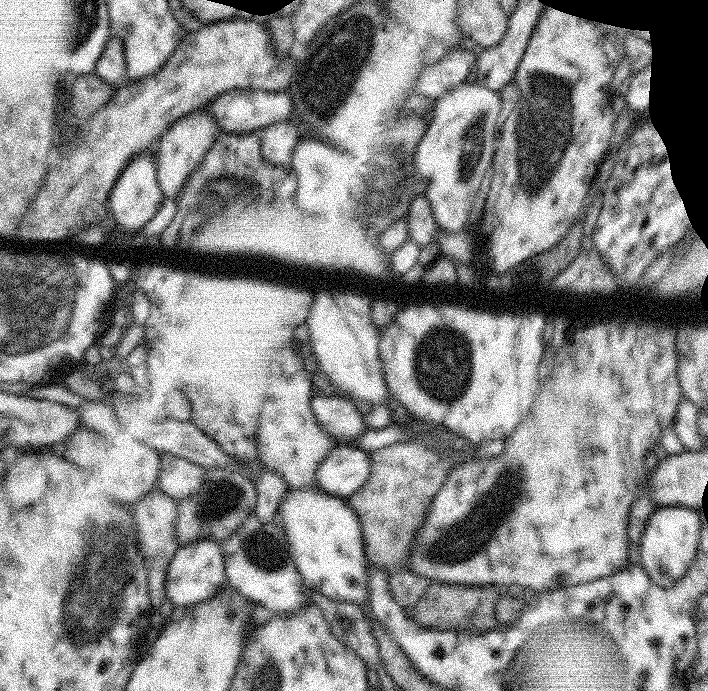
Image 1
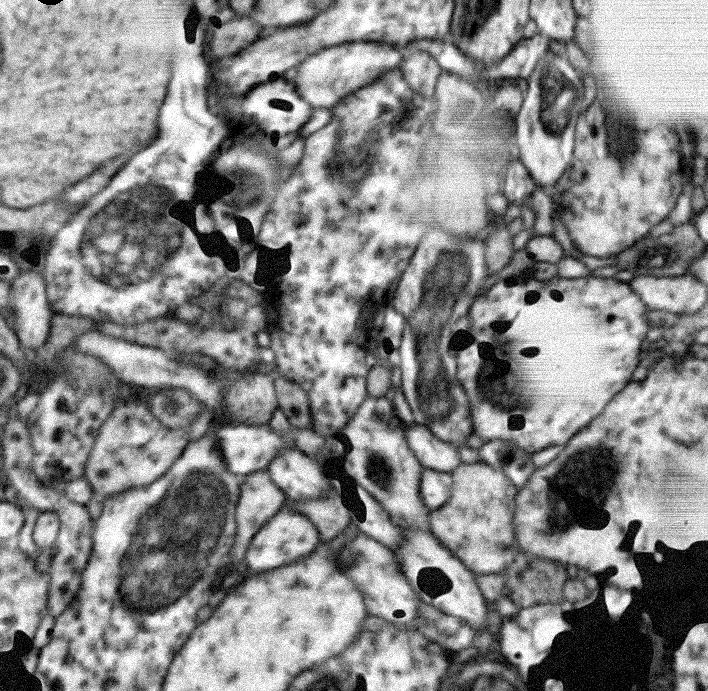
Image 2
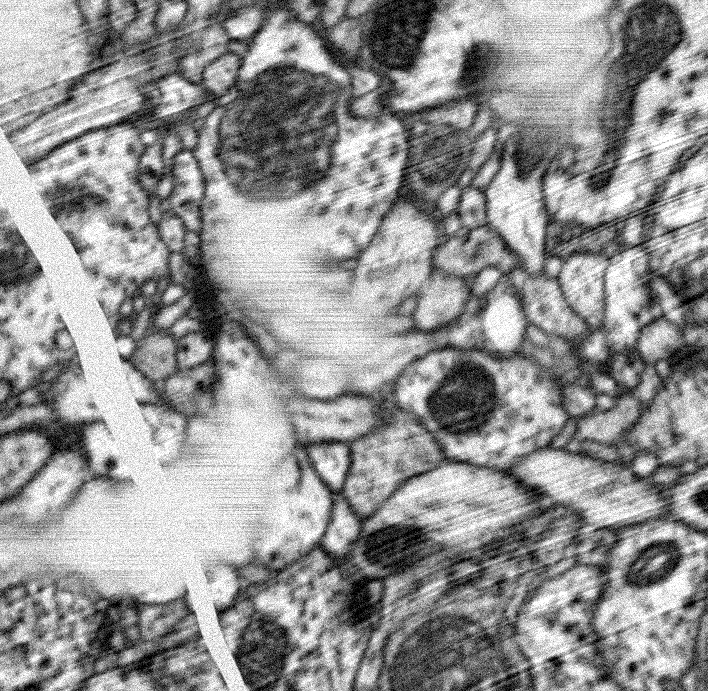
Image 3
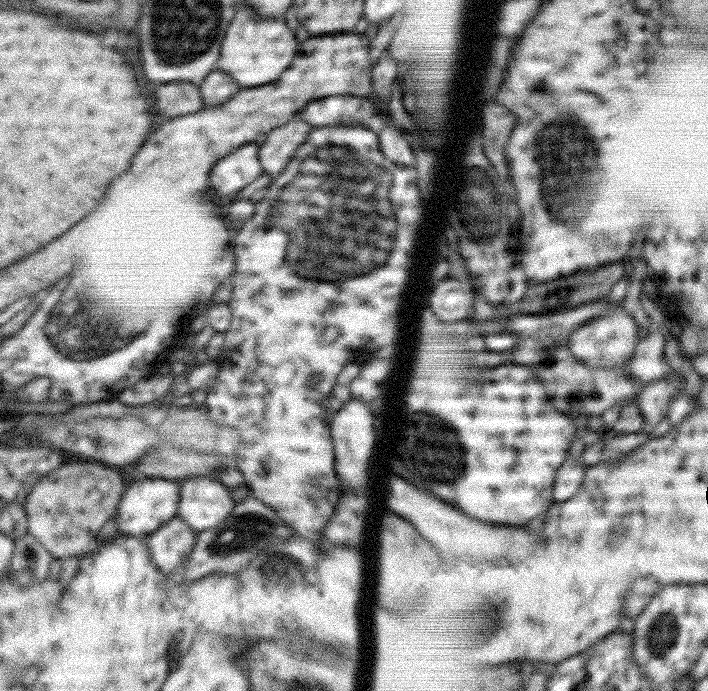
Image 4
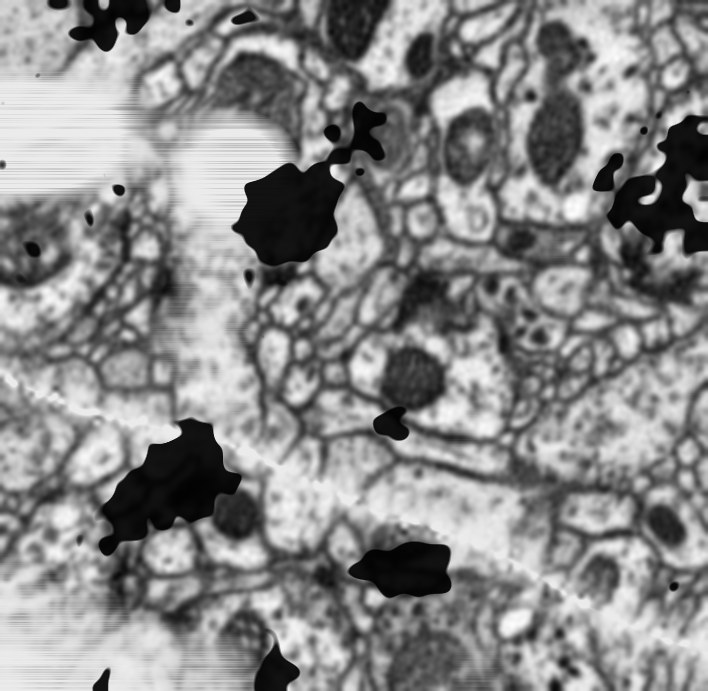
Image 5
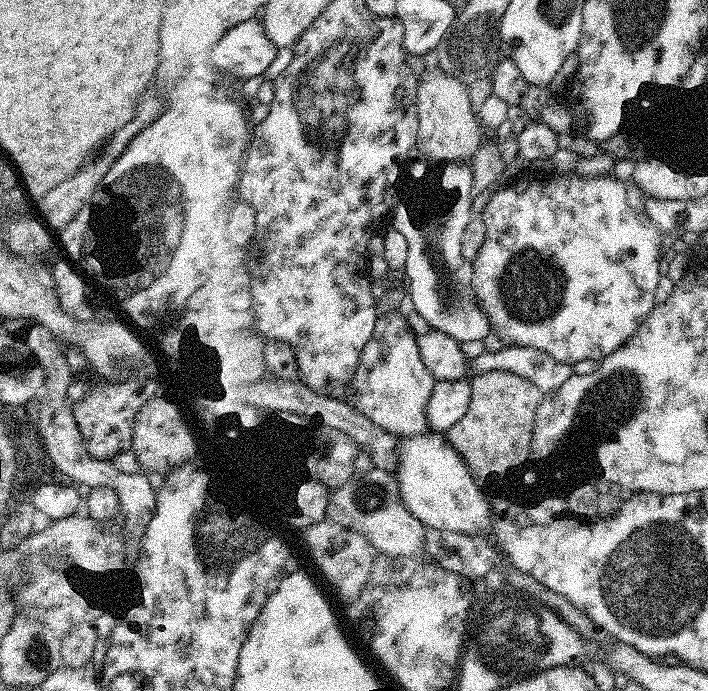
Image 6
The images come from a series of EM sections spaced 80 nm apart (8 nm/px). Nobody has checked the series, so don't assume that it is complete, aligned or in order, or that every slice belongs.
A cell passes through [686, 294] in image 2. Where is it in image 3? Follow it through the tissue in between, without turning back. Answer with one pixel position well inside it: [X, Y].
[581, 280]

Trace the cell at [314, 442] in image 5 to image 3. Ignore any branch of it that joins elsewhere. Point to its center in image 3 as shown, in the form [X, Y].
[332, 461]

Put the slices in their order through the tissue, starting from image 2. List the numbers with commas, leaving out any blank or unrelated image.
2, 6, 1, 4, 5, 3

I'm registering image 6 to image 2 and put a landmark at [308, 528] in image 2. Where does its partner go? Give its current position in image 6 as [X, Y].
[321, 483]

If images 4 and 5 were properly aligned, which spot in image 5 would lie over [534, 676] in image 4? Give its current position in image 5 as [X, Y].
[482, 600]

